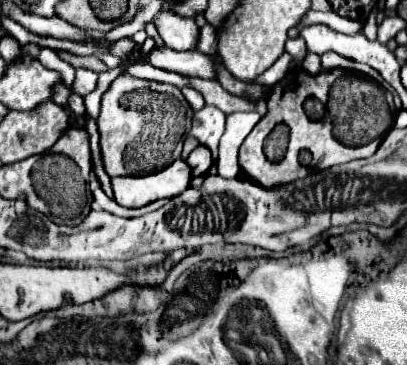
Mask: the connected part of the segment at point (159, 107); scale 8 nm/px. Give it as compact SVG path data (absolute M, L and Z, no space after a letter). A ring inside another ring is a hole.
M121 73L103 95L101 115L97 119L101 155L109 177L149 175L171 165L183 149L187 111L189 105L183 105L177 95L157 91L151 81Z

